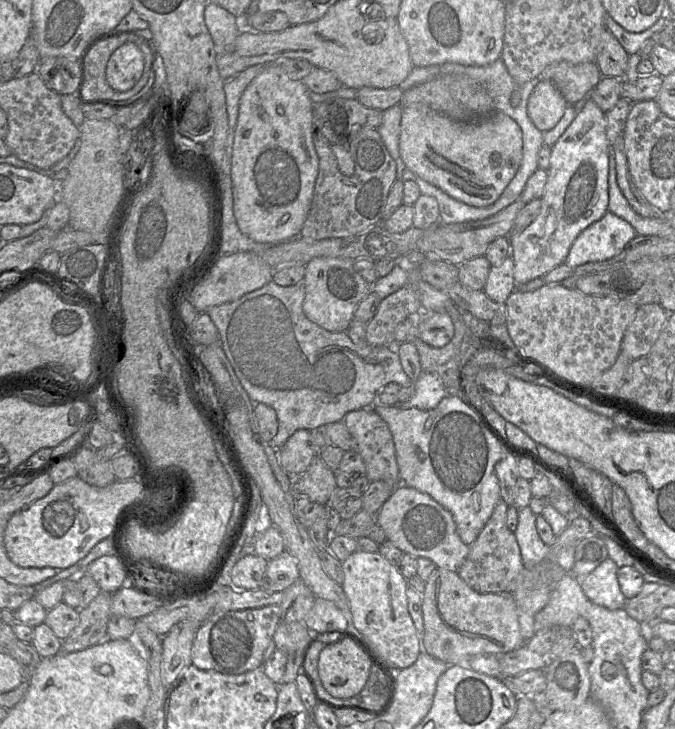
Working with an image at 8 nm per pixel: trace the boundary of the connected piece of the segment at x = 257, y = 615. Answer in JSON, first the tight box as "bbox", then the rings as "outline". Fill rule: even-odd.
{"bbox":[191,605,281,675],"outline":[[[278,605],[214,613],[196,631],[191,662],[200,670],[234,675],[262,668],[264,651],[280,621],[281,609]]]}

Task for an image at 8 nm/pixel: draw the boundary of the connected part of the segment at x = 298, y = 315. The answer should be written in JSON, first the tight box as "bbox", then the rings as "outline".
{"bbox":[206,281,414,449],"outline":[[[270,281],[263,287],[247,293],[235,301],[212,307],[206,312],[217,327],[222,349],[251,401],[266,404],[275,410],[278,419],[278,432],[270,443],[275,449],[281,448],[297,430],[313,430],[318,427],[325,427],[328,424],[343,421],[349,412],[372,407],[377,401],[378,393],[391,382],[395,382],[401,387],[414,383],[404,372],[400,357],[396,351],[392,351],[387,347],[375,347],[369,344],[367,346],[358,346],[352,342],[346,332],[330,332],[311,322],[303,311],[304,298],[305,285],[303,282],[283,287]]]}

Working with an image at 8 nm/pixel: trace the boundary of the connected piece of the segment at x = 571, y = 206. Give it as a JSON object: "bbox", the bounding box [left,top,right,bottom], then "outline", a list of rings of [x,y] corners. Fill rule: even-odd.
{"bbox":[509,97,609,289],"outline":[[[588,97],[575,119],[551,147],[540,213],[523,231],[509,237],[515,265],[515,289],[542,278],[565,263],[578,235],[608,211],[609,150],[605,113]]]}

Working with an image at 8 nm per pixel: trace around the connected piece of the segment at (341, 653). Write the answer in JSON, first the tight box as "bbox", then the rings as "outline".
{"bbox":[316,637,371,699],"outline":[[[348,637],[322,647],[316,671],[326,692],[337,699],[357,695],[370,673],[371,664],[366,654]]]}

